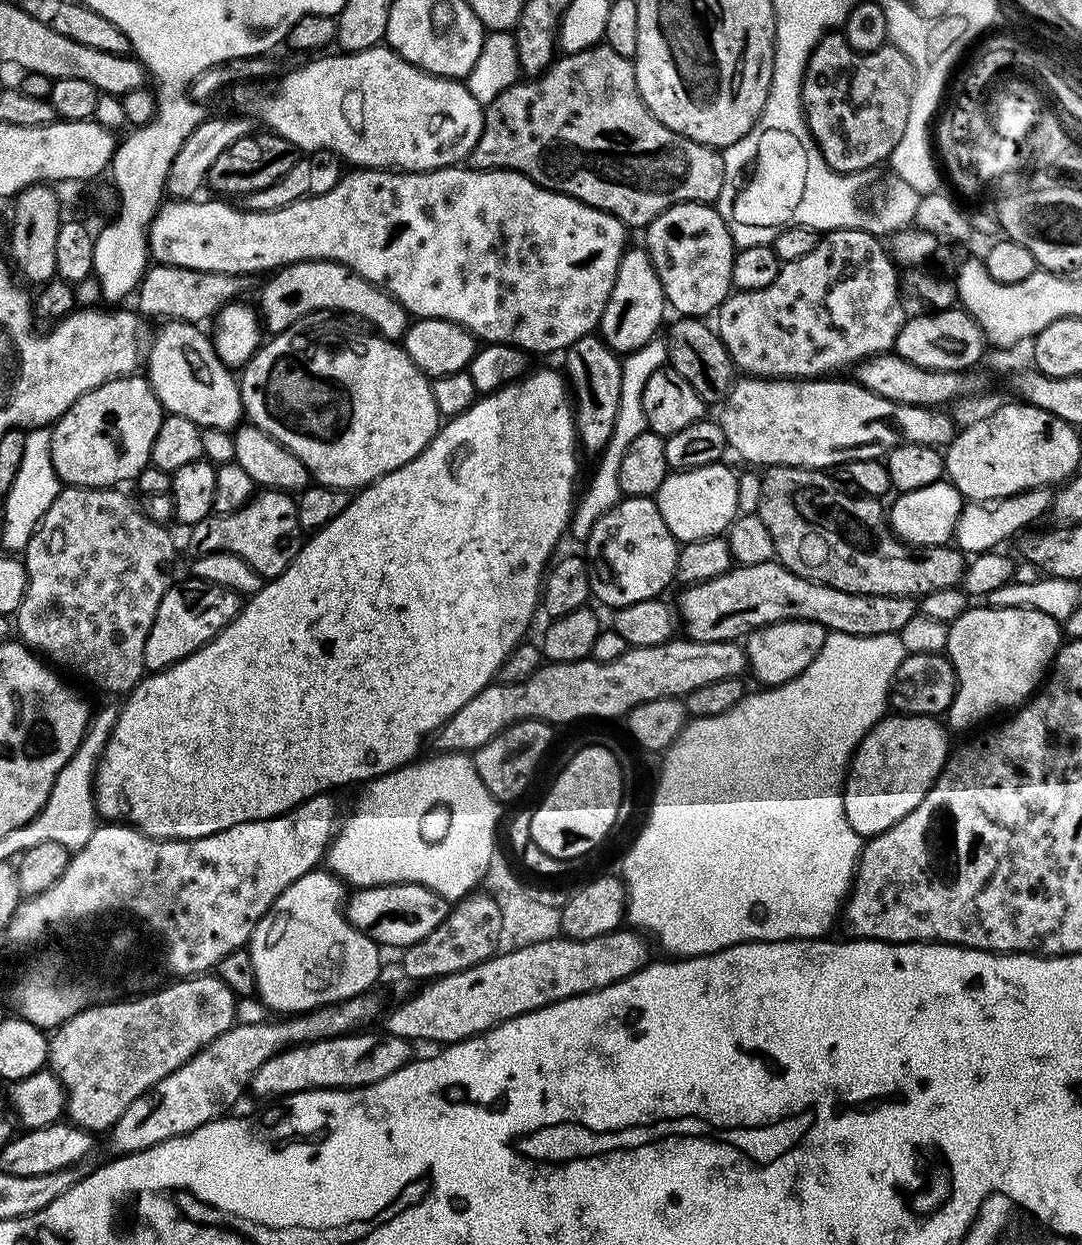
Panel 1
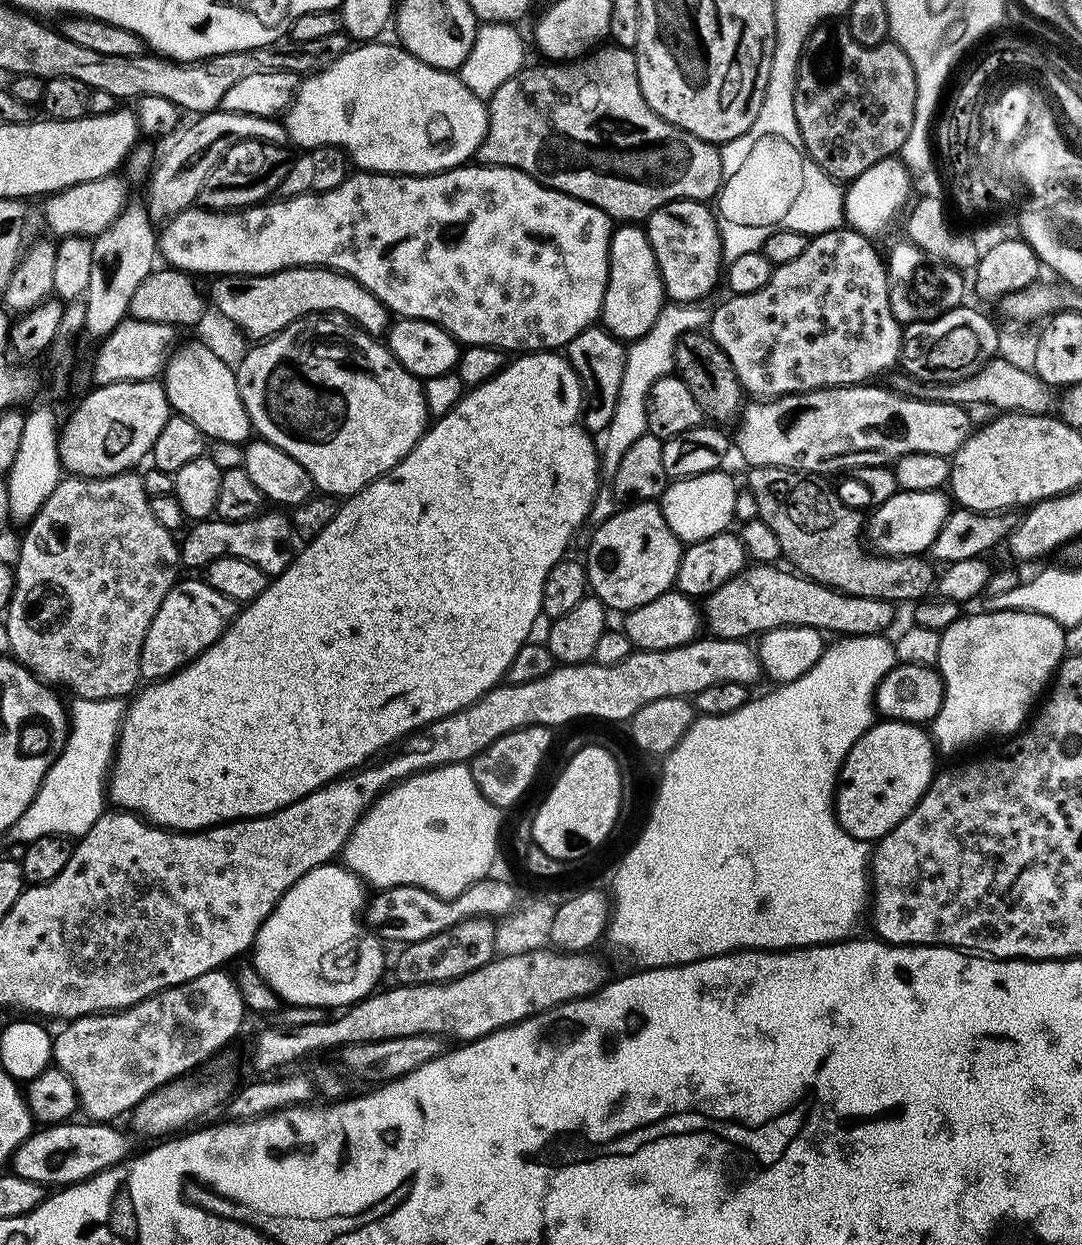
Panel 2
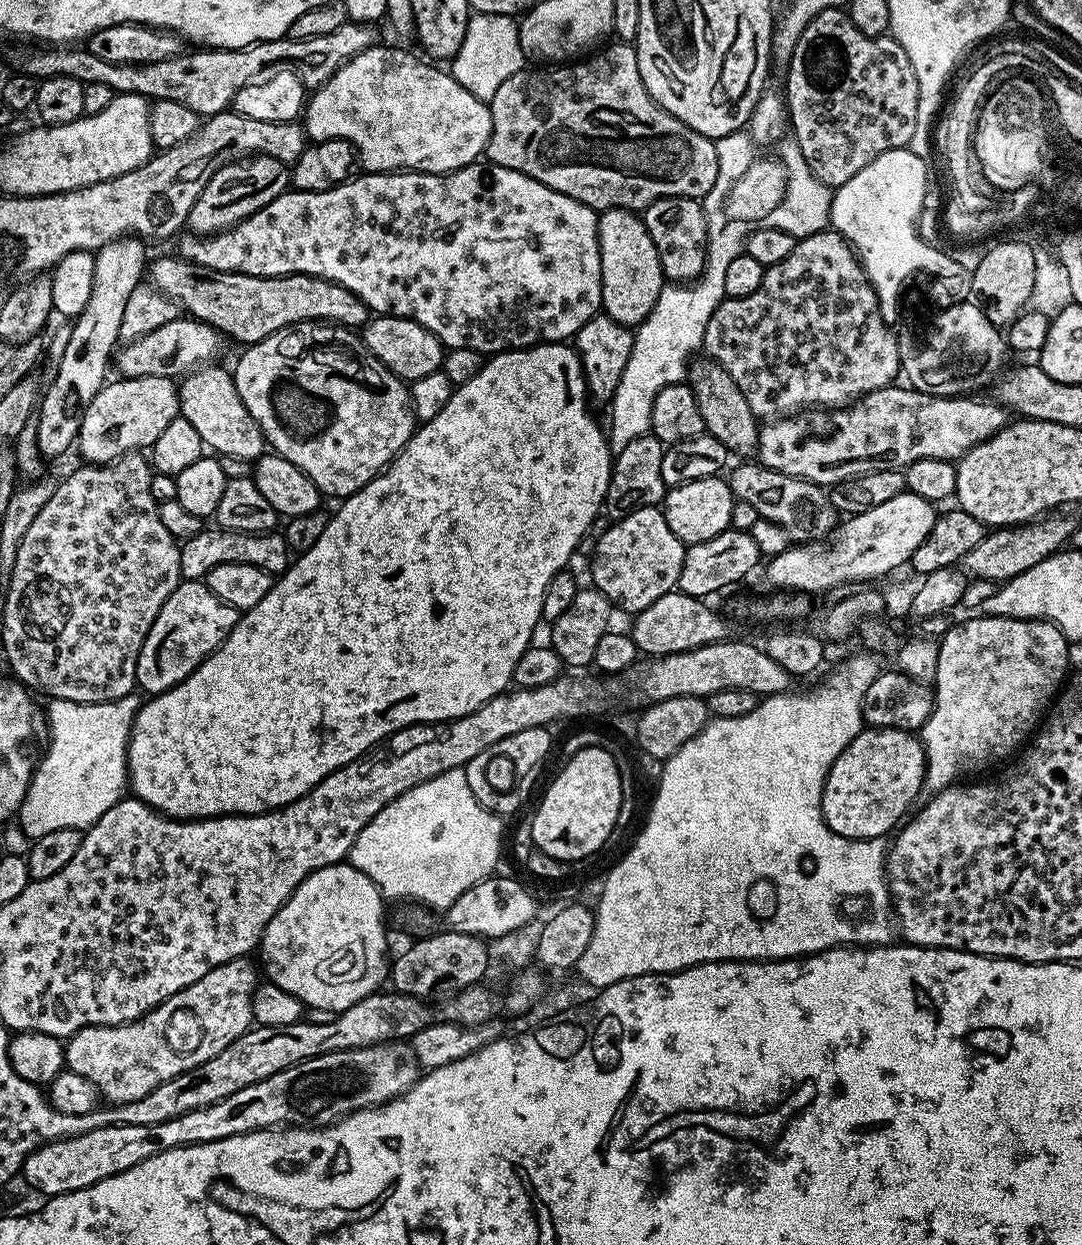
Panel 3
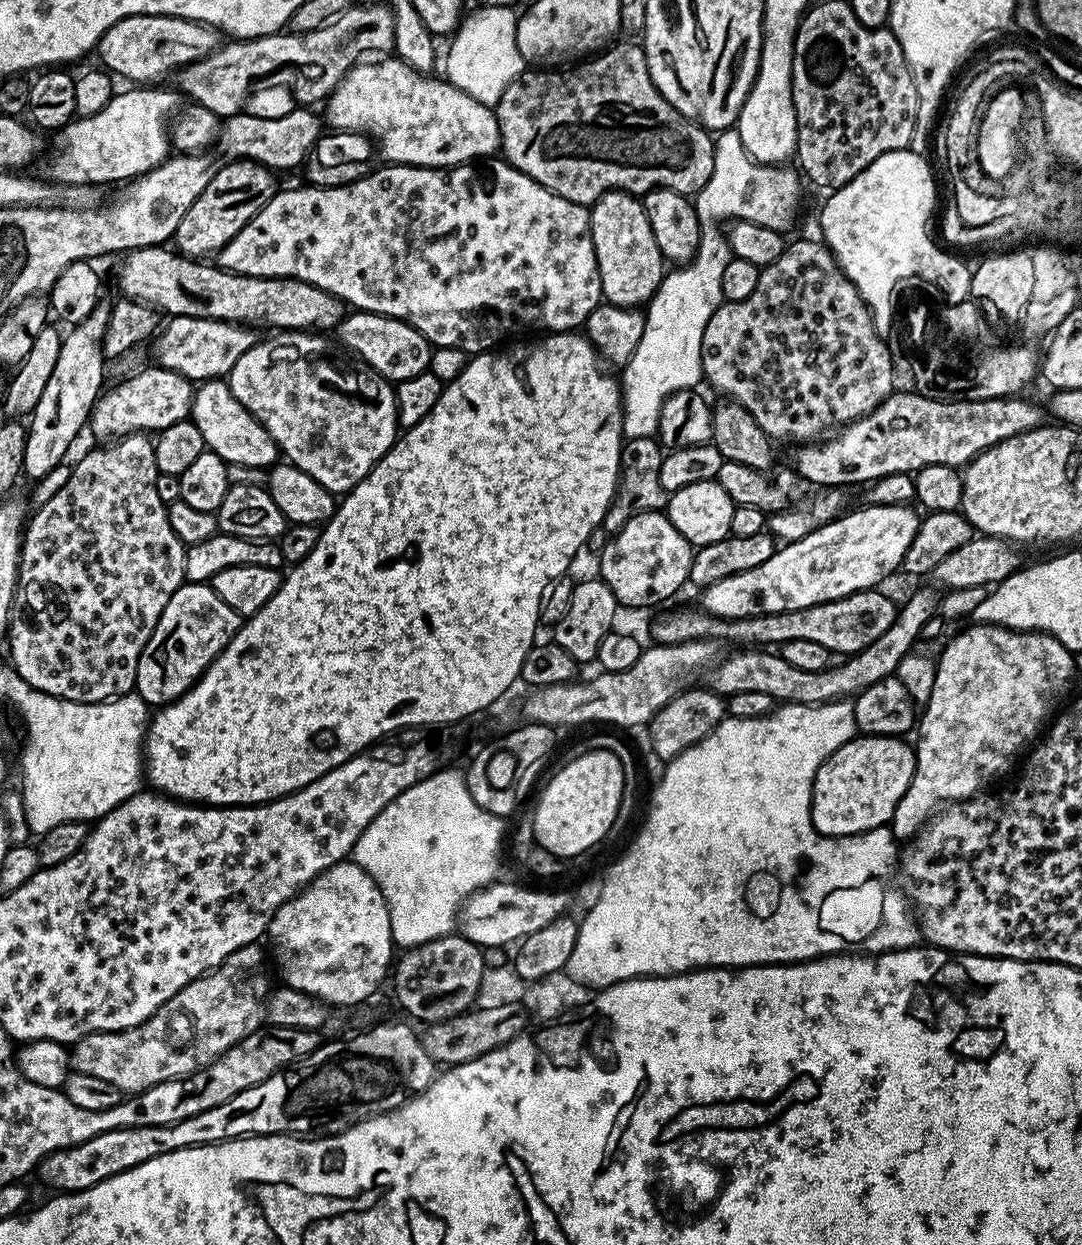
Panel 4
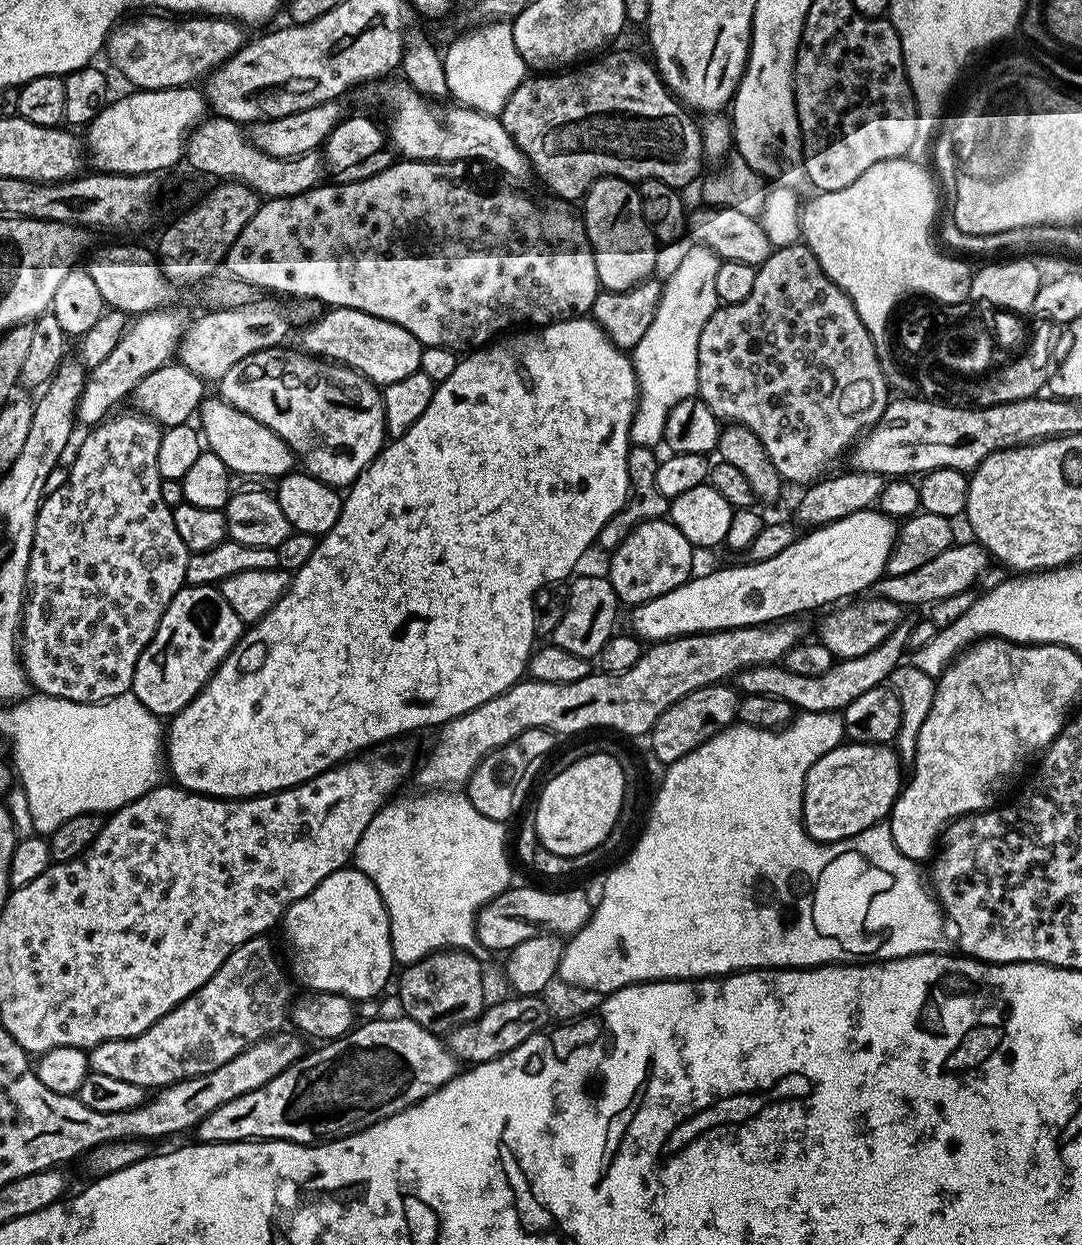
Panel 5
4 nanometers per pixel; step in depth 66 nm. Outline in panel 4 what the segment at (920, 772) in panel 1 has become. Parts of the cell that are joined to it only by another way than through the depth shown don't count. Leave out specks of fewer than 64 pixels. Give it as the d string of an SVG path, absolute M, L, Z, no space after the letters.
M857 735L848 740L818 770L812 783L812 825L823 836L861 836L875 828L891 825L892 815L902 802L916 769L916 754L911 743L899 736Z

